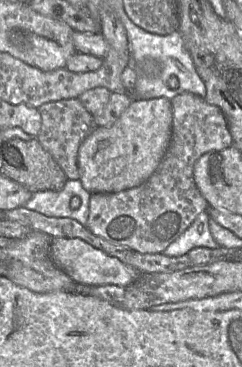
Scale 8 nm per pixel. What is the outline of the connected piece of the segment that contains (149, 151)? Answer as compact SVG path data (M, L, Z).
M170 99L132 100L112 126L97 127L81 143L78 169L84 189L91 194L116 193L143 184L155 172L167 152L172 124Z

